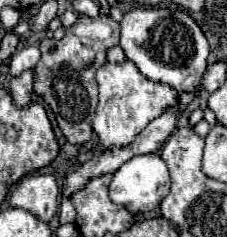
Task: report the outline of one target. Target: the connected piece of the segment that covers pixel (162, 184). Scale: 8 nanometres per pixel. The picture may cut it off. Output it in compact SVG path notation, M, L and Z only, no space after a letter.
M157 153L137 155L137 157L129 159L127 163L123 163L113 173L113 181L109 185L109 197L111 197L113 203L123 205L129 213L139 215L139 213L149 213L155 207L159 207L159 203L163 201L163 197L169 191L169 185L171 185L169 169L167 169L165 161Z

